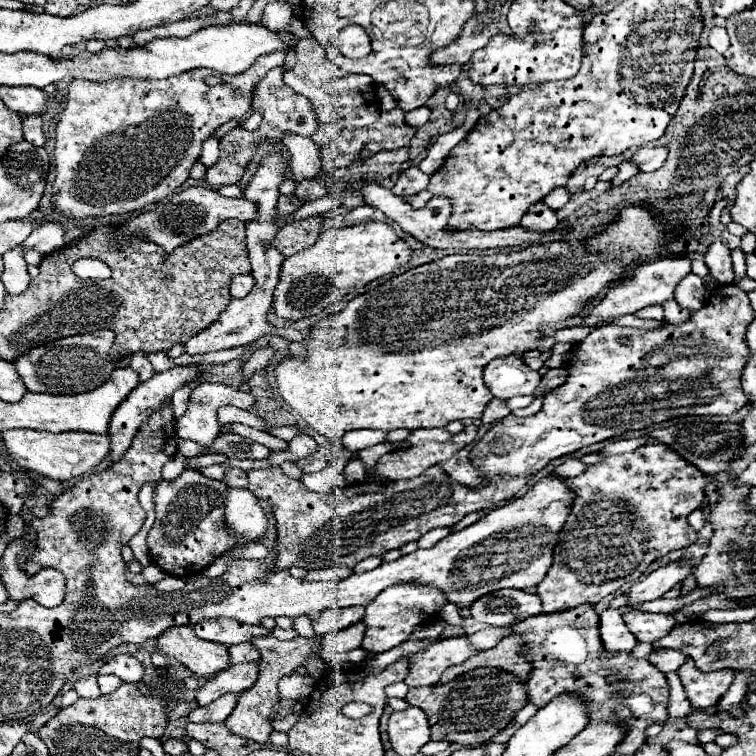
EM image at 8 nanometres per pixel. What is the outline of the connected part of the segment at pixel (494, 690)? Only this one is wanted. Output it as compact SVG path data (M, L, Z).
M477 667L445 685L409 689L405 701L425 711L431 725L431 741L449 741L463 747L477 747L505 729L529 699L523 679L505 669Z

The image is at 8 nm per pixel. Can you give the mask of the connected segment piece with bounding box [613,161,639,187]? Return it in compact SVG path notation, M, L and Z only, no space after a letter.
M623 161L621 163L621 167L619 167L619 173L617 173L617 177L613 179L613 185L617 187L617 185L621 185L621 183L625 183L625 181L629 181L633 175L637 175L639 173L639 167L635 165L635 163L631 163L631 161Z

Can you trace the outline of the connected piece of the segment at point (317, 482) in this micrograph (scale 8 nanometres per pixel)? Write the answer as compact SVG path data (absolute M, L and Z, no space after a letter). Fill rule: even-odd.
M339 457L335 461L329 463L329 467L325 467L319 473L309 473L302 476L302 483L307 485L311 491L317 493L333 493L345 487L345 479L343 479L343 469L347 465L349 459Z

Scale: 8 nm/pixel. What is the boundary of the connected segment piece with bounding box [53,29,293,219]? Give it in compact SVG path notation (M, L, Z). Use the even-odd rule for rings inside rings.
M279 31L278 32L287 45L287 49L283 51L273 51L273 53L267 53L263 57L259 57L251 69L237 74L237 75L225 75L216 71L212 71L209 68L197 68L189 71L185 71L183 75L177 75L177 77L171 77L171 79L117 79L117 81L107 81L107 83L91 83L91 81L73 81L69 87L67 87L67 105L65 109L61 111L59 115L59 121L55 125L55 151L53 151L53 161L55 161L55 183L53 183L53 209L57 213L61 213L63 217L69 217L69 219L85 219L85 217L103 217L103 215L121 215L121 213L131 213L131 211L139 211L151 203L159 203L163 201L165 197L169 197L177 187L181 187L187 177L189 177L189 171L193 167L193 163L199 159L201 155L201 149L203 149L203 141L209 139L215 129L219 129L223 123L231 121L231 119L241 119L245 117L249 111L251 111L251 91L255 87L255 83L259 79L263 79L263 75L273 69L273 67L279 67L283 65L285 61L285 55L287 55L290 49L290 40L293 39L291 31ZM207 75L215 75L217 79L221 79L217 85L209 87L203 83L203 79Z

